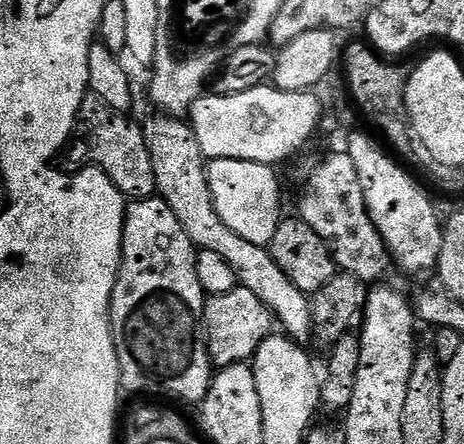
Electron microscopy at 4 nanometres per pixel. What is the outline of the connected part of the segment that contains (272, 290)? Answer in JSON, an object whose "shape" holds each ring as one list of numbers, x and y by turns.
{"shape":[[158,113,155,116,155,119,144,123,144,130,148,153,152,157,152,173,158,186,157,194,168,205,168,209,176,213,180,225,184,225,184,233,188,233,195,247,211,250,222,257,235,271,241,287,252,289,252,293,256,293,256,297,264,301,264,305,280,324,281,330,295,343,309,344,314,333,311,296,305,295,303,291,296,289,296,285,292,285,292,281,288,281,284,269,280,269,280,265,272,261,267,248,252,245,252,241,244,241,240,233,232,233,232,229,228,229,228,225,220,221,220,213,216,213,210,182,206,176,208,163,191,124,167,114]]}

